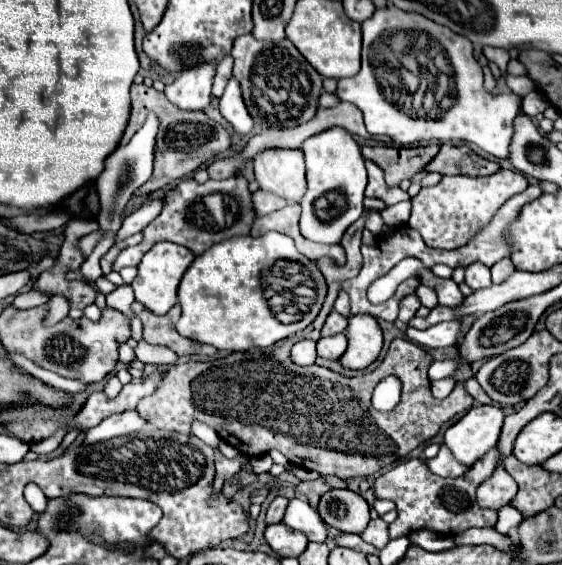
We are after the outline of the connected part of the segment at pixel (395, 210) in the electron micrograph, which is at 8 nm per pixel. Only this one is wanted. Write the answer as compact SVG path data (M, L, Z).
M399 202L391 208L385 208L381 212L381 218L387 226L403 226L409 220L409 212L411 212L411 202Z

